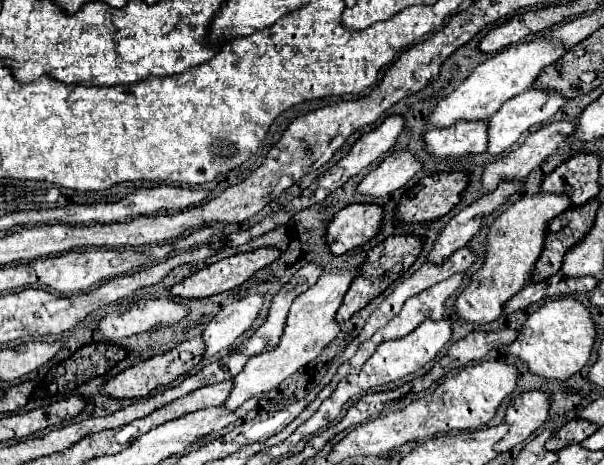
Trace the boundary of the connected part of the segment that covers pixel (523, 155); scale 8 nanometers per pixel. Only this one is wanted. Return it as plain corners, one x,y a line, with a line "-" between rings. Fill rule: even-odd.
554,121
554,123
546,123
546,125
542,125
540,129
532,131
532,133
524,139
524,143
520,143
520,145
514,147
510,153
502,155
500,159
496,159
494,163
490,163
490,165
484,167
480,193
484,195
486,191
492,191
500,181
508,183
508,181
516,181
516,179
520,179
520,181
526,179
528,173
530,173
534,167
538,167
548,155
552,155
552,153
566,141
568,135
572,135
572,131
574,131
574,121

